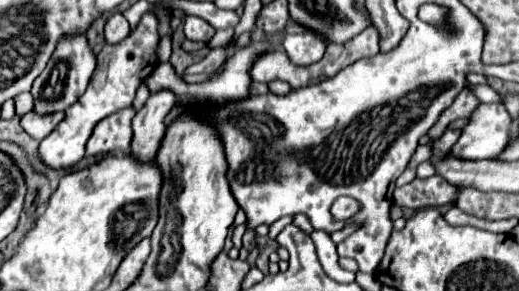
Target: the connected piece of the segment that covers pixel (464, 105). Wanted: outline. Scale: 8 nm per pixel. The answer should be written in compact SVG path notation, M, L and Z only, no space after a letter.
M466 85L466 87L462 89L462 93L454 99L454 103L452 103L448 109L444 109L442 115L438 117L438 121L430 127L428 137L430 137L430 139L442 137L442 133L448 129L448 125L450 125L452 121L456 121L458 117L470 117L478 105L480 105L480 99L472 93L470 85Z

